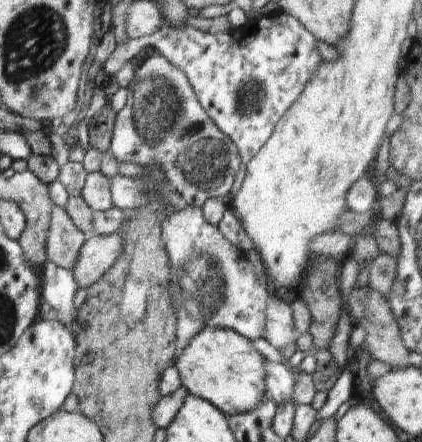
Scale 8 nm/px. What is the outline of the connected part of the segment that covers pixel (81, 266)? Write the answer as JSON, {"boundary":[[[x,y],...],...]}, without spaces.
{"boundary":[[[122,232],[94,235],[87,239],[78,252],[71,270],[78,288],[89,288],[100,279],[118,259],[122,251]]]}

